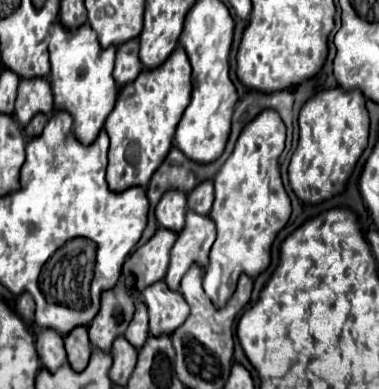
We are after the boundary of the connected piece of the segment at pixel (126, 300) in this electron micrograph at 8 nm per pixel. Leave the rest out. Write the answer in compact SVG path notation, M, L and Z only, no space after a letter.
M117 283L101 295L101 309L89 325L89 339L103 351L111 349L113 339L125 333L133 317L135 307L127 291L129 289L125 283Z

